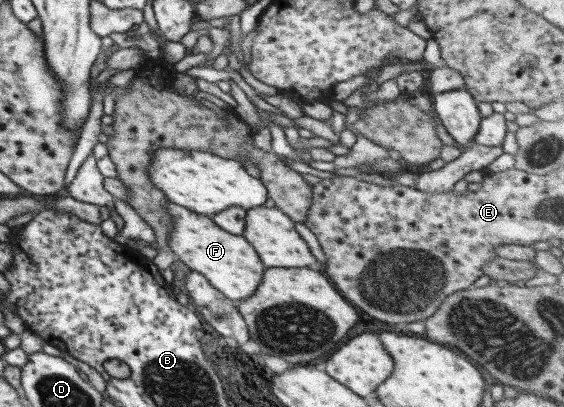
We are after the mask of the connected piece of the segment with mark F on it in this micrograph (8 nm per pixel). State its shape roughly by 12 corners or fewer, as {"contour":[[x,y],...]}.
{"contour":[[165,203],[178,268],[234,302],[265,267],[242,236]]}

